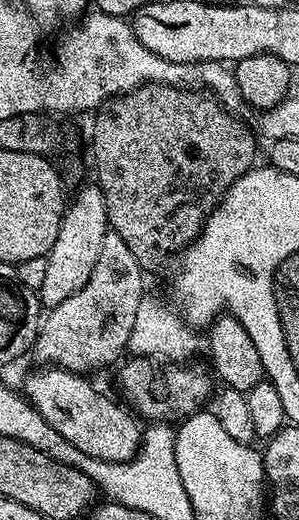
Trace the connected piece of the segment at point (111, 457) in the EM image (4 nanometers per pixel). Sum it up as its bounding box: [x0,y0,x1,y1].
[23,366,143,464]

